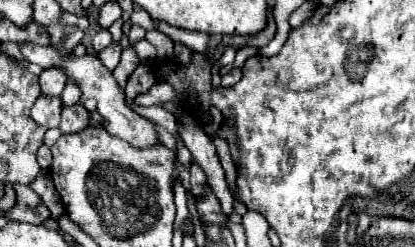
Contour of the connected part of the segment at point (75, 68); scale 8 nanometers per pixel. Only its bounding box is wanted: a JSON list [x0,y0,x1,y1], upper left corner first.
[21,44,159,148]

